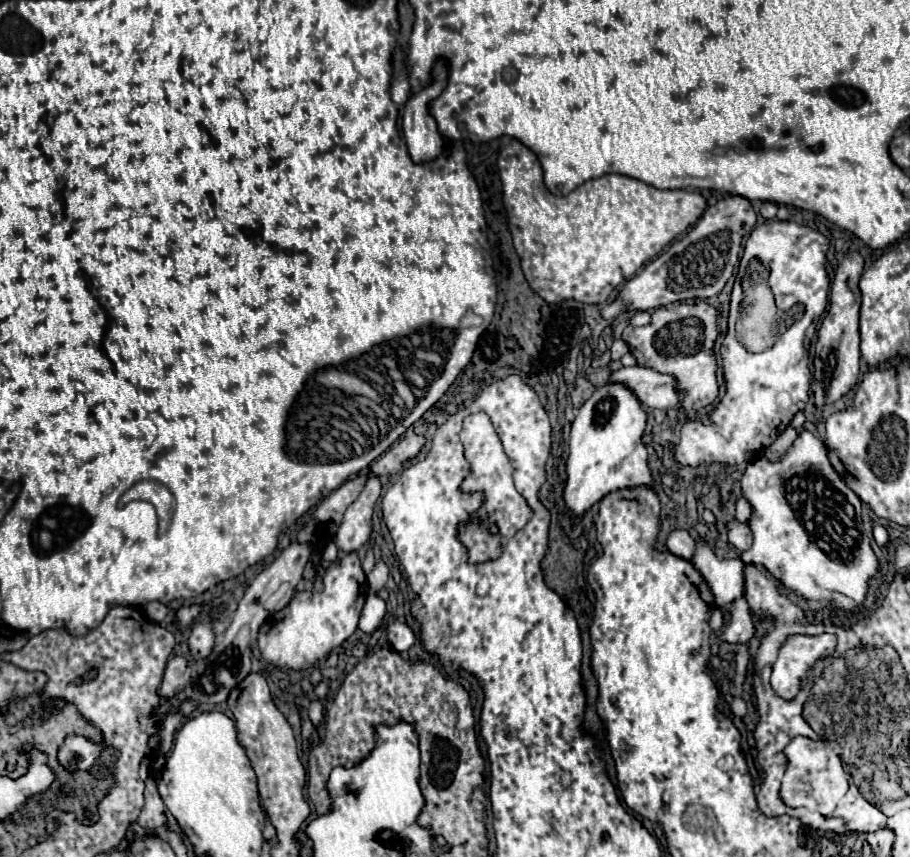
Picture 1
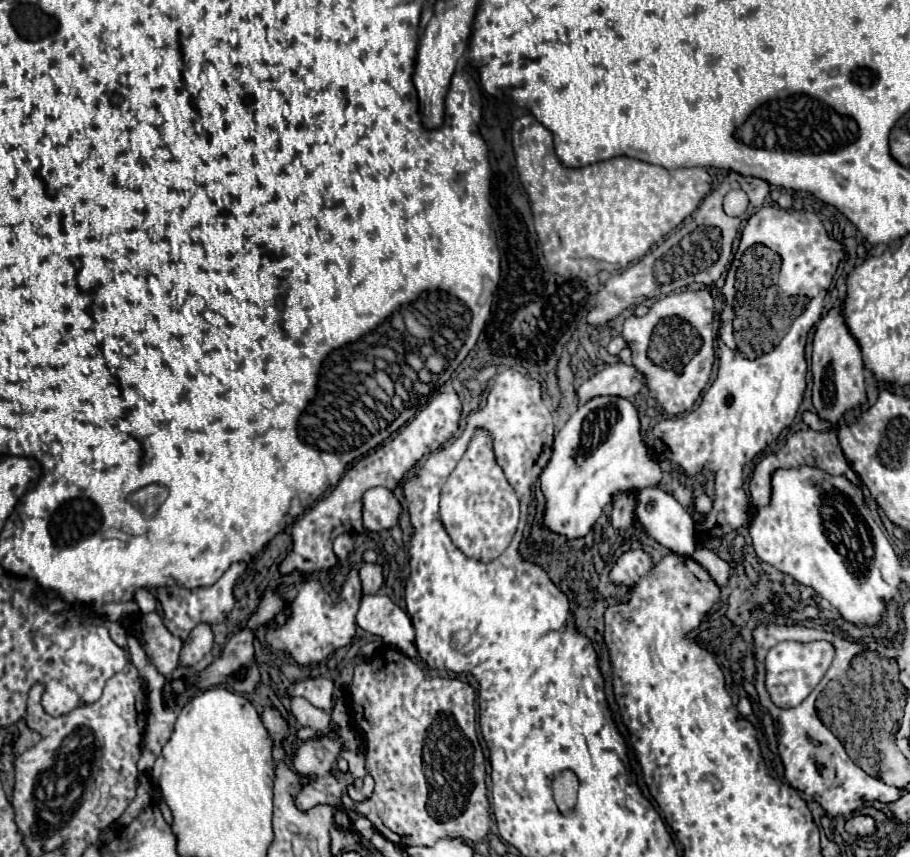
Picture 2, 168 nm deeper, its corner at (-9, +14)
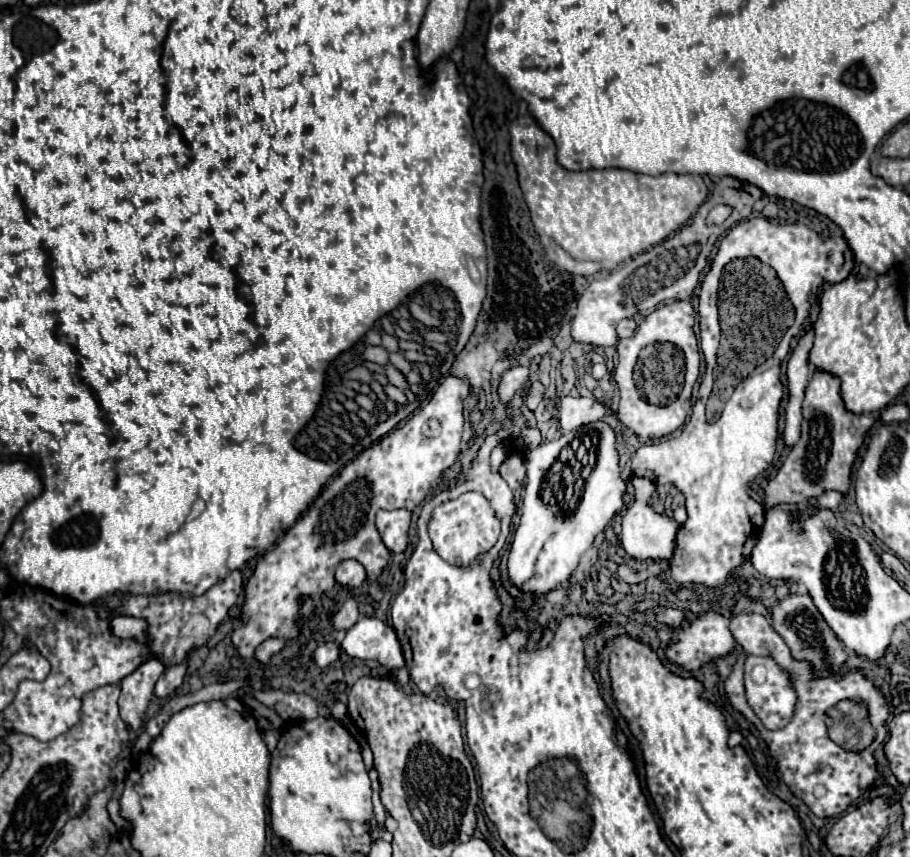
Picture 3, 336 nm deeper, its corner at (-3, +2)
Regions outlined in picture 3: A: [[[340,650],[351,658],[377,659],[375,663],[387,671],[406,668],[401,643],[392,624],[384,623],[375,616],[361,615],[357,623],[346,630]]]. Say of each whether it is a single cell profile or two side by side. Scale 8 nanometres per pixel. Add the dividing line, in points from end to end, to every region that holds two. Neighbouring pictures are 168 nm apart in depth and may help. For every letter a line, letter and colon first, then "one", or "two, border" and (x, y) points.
A: one

